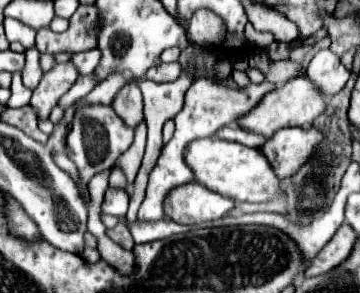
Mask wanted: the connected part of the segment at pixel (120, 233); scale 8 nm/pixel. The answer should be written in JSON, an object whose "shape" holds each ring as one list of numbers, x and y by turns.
{"shape":[[118,223,114,229,108,229,108,237,112,241,116,241,118,245,122,245,124,249,128,249,128,251,134,247,134,239,130,235,130,229,124,223]]}

